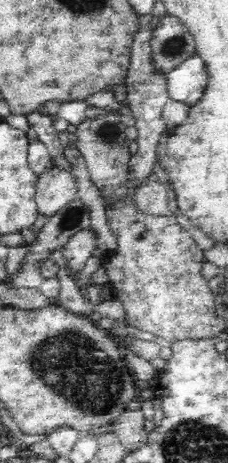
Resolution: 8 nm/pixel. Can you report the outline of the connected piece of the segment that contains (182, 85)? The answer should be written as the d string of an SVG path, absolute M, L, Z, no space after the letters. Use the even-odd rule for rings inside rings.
M191 53L181 64L166 75L168 97L193 106L205 92L208 70L199 53Z

